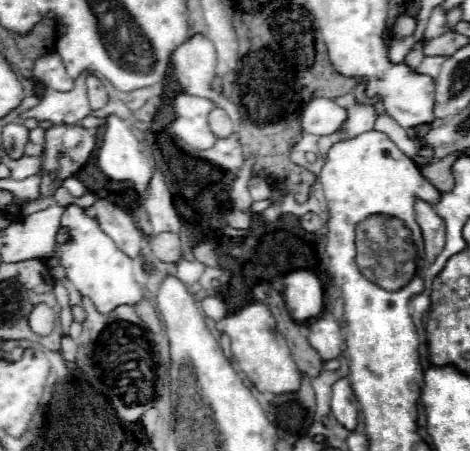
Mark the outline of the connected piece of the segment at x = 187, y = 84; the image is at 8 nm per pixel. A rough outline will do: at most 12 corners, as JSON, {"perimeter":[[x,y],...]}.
{"perimeter":[[194,34],[172,54],[186,94],[216,100],[216,50]]}

